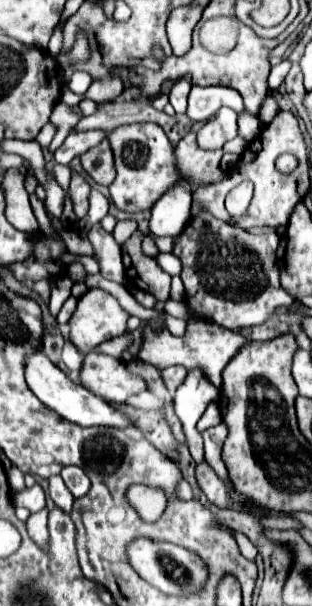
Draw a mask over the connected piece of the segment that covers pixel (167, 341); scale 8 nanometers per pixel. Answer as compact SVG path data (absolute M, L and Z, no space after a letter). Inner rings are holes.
M152 318L148 320L148 324L144 326L144 342L138 350L138 360L146 362L146 364L152 364L154 368L158 370L164 370L168 366L174 366L174 364L182 364L186 366L188 370L192 368L202 368L206 372L206 376L210 378L210 382L220 388L220 374L224 370L224 366L230 362L230 358L240 350L240 346L244 346L248 342L248 338L244 338L240 332L232 332L232 330L226 330L210 320L202 320L202 318L192 318L190 320L190 326L186 330L184 336L174 336L170 334L170 330L166 328L164 320L162 318ZM154 324L160 326L160 330L156 332L154 330Z

